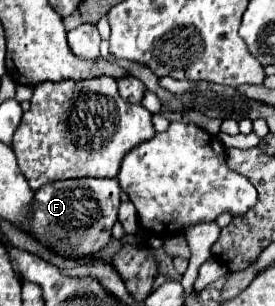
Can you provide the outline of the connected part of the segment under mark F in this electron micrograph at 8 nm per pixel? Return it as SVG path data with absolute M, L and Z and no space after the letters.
M69 179L43 185L29 205L21 229L37 239L45 249L65 259L93 257L111 241L111 229L117 223L121 187L117 179Z

